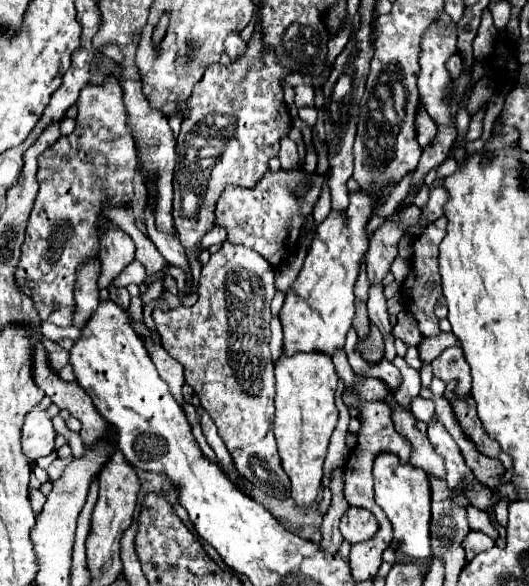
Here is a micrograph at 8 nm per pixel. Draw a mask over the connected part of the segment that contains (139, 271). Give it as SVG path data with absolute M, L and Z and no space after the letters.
M133 262L131 266L127 266L127 270L123 270L123 274L119 274L119 278L115 278L115 286L129 286L129 284L141 284L145 280L145 268L141 262Z

